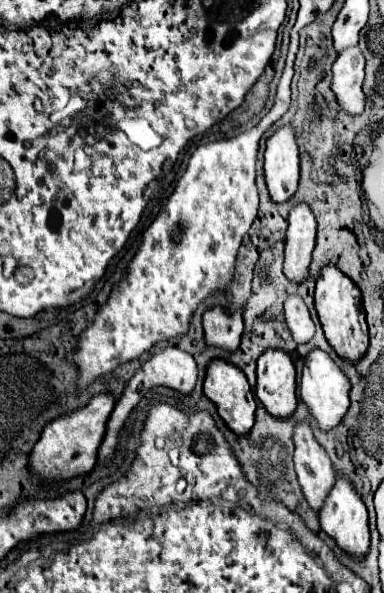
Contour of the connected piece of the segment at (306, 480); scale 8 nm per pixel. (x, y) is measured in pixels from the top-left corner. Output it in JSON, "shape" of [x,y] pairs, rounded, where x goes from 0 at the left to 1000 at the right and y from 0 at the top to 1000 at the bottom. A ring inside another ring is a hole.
{"shape":[[[773,712],[763,745],[768,745],[768,796],[779,816],[810,857],[831,860],[841,853],[852,826],[862,826],[862,816],[872,813],[867,782],[846,755],[815,735],[810,715]]]}

